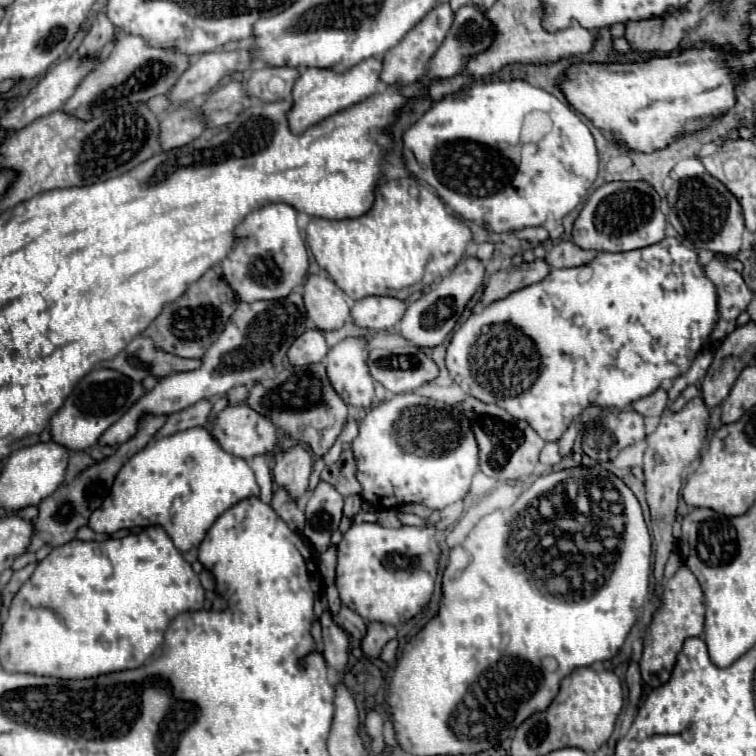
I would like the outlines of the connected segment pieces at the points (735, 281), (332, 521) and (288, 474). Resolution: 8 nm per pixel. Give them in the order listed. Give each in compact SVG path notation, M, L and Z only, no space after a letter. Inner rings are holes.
M713 258L705 266L705 274L707 274L707 278L711 278L711 282L715 282L717 294L719 294L721 318L719 318L719 322L717 322L713 334L711 334L711 342L719 346L719 342L723 342L723 338L731 330L731 320L733 320L733 328L735 328L737 316L743 310L747 310L753 294L747 288L747 284L741 278L741 274L731 270L731 268L727 268L725 262L721 262L719 258Z
M319 482L307 502L305 518L303 536L319 554L325 552L329 548L325 538L339 528L343 518L343 496L331 484Z
M293 446L275 458L273 478L293 500L299 500L309 488L313 460L303 446Z

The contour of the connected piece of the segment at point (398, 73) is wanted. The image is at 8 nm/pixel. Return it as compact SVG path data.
M449 2L435 6L435 10L431 10L431 14L427 14L427 18L423 18L423 22L419 22L413 30L409 30L395 48L385 52L381 80L385 84L401 84L401 86L415 84L427 72L427 62L431 60L431 54L435 54L435 50L441 46L451 24L453 24L453 10L451 10Z

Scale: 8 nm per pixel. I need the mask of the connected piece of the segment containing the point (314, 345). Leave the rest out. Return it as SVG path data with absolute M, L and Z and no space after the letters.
M305 330L289 348L287 360L293 366L307 366L321 362L327 356L327 342L321 330Z

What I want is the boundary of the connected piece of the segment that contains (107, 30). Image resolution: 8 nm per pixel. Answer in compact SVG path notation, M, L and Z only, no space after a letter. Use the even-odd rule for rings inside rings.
M99 12L99 16L93 20L93 24L91 24L91 28L89 28L83 44L79 46L77 54L83 54L83 56L97 54L113 38L113 30L115 30L115 26L107 18L107 14Z

